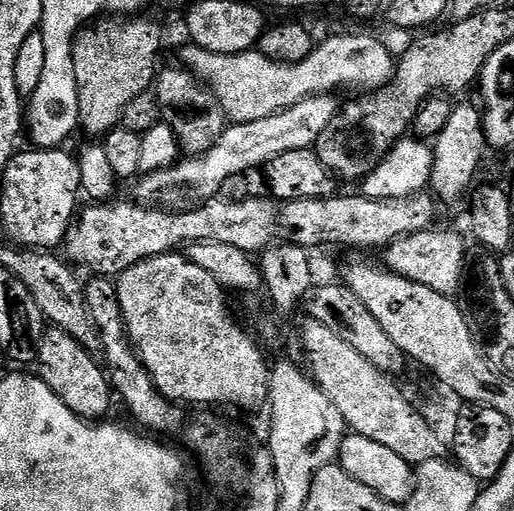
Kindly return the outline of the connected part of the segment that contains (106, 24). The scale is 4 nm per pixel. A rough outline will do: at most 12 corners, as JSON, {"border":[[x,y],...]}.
{"border":[[100,18],[72,41],[79,127],[103,138],[153,87],[160,28]]}

